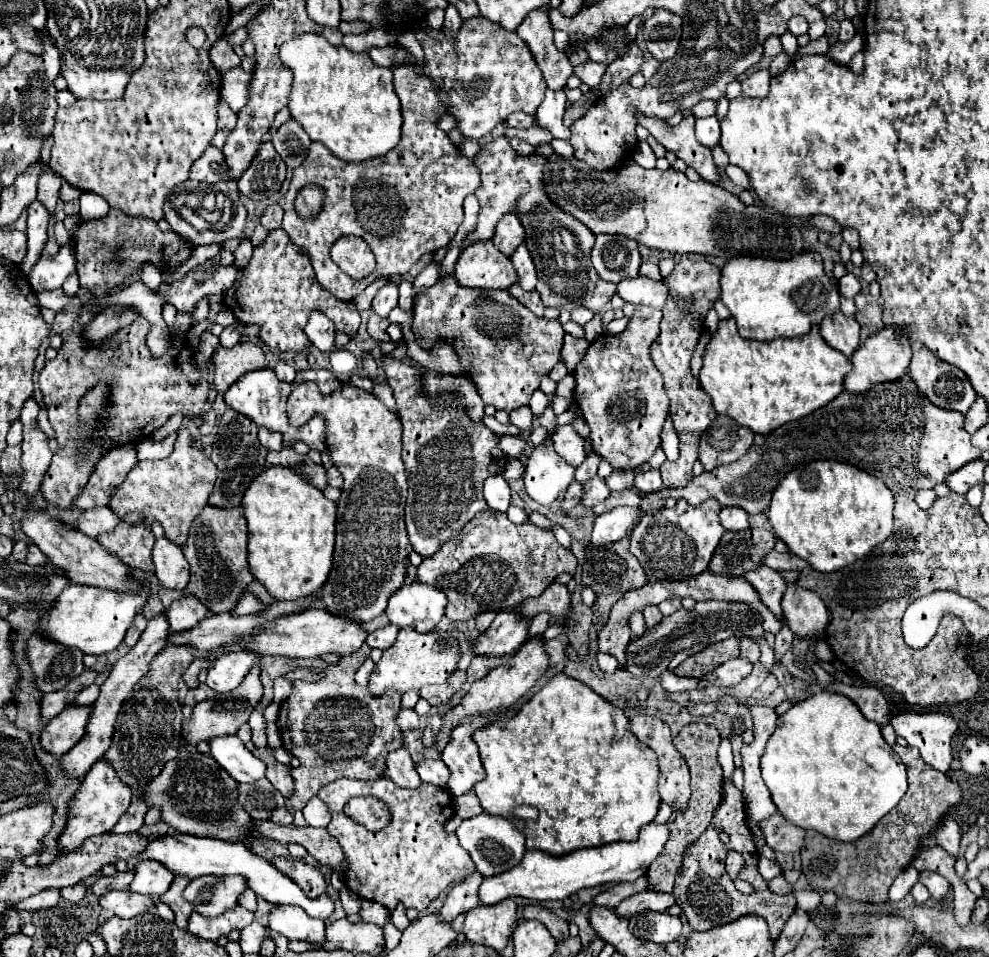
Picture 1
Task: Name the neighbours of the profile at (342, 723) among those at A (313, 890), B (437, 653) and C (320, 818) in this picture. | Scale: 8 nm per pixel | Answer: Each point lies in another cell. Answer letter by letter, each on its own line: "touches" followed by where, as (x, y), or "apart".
A: apart
B: touches (383, 695)
C: touches (308, 802)

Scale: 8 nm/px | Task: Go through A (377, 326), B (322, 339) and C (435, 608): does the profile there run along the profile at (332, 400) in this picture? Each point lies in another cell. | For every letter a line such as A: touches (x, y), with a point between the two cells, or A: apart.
A: apart
B: apart
C: touches (392, 594)

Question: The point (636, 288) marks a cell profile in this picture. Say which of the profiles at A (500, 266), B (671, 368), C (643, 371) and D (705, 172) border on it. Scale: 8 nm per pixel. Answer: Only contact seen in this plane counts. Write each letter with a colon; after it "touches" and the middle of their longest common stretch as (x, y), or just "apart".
A: apart
B: touches (666, 293)
C: touches (648, 305)
D: apart

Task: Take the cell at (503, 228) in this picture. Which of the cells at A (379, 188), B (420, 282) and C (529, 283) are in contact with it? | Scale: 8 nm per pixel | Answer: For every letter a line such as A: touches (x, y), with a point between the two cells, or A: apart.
A: apart
B: apart
C: touches (515, 249)

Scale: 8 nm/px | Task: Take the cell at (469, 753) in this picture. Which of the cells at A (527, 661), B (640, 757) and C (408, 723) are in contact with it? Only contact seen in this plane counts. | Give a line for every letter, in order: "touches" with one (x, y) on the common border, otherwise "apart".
A: touches (451, 733)
B: touches (479, 758)
C: apart

